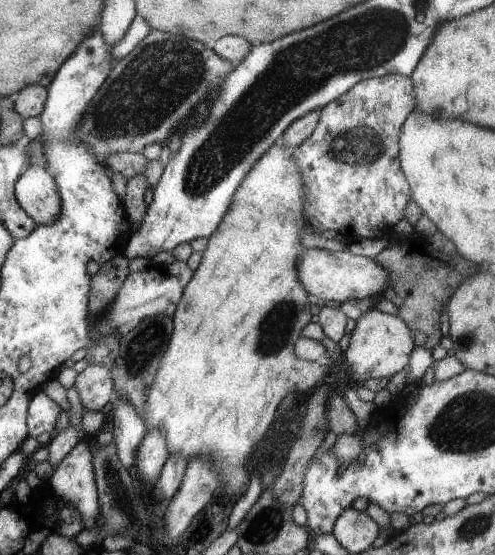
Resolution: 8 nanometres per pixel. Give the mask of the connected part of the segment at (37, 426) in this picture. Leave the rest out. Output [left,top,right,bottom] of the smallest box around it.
[27,392,62,438]

